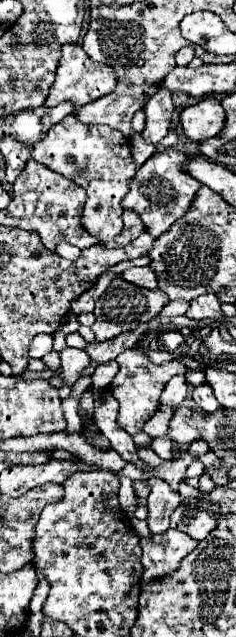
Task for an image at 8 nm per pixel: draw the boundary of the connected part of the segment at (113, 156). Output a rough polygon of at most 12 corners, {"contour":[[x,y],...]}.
{"contour":[[74,114],[32,158],[88,192],[80,224],[102,244],[122,232],[136,174],[130,140]]}

